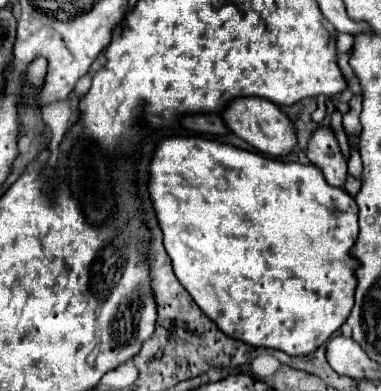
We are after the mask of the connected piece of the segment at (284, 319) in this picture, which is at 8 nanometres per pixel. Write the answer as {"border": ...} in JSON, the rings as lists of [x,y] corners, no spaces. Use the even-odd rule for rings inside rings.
{"border":[[[172,136],[158,142],[152,164],[150,164],[150,198],[164,232],[164,248],[172,258],[172,266],[180,284],[188,290],[194,302],[204,310],[204,314],[230,338],[242,340],[250,346],[274,348],[282,350],[288,356],[308,356],[316,352],[328,338],[346,322],[352,306],[354,306],[354,290],[356,290],[356,268],[360,266],[350,250],[358,238],[358,206],[354,198],[344,190],[330,186],[316,166],[304,166],[296,162],[282,162],[274,158],[266,158],[248,150],[240,150],[216,140],[196,138],[196,136]]]}

